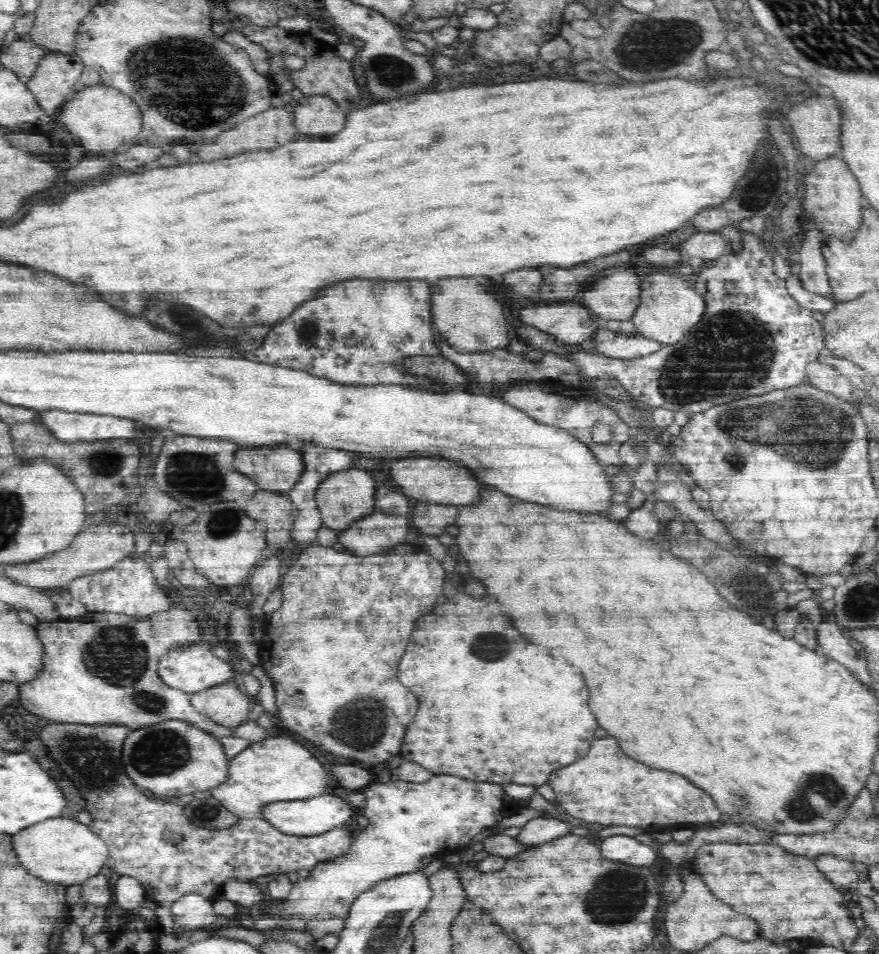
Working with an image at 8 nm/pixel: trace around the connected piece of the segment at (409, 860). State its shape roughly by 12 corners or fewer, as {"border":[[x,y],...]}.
{"border":[[433,773],[362,790],[368,826],[264,915],[346,918],[375,883],[524,808]]}

